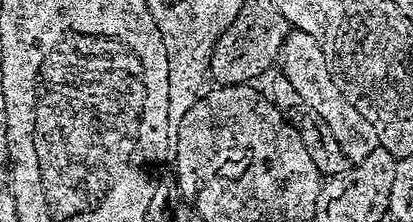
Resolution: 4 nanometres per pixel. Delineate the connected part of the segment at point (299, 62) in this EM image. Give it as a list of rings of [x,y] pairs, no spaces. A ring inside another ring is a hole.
[[[292,31],[288,35],[280,54],[280,70],[295,88],[294,97],[302,100],[309,112],[315,113],[328,123],[333,144],[339,150],[342,148],[347,162],[353,163],[364,159],[364,155],[379,148],[378,136],[372,123],[368,123],[368,119],[364,119],[364,115],[360,115],[360,111],[356,111],[356,107],[352,107],[352,103],[348,103],[348,99],[340,95],[340,87],[336,87],[328,71],[328,63],[324,63],[324,51],[320,51],[320,43],[316,43],[312,35],[297,31]]]

